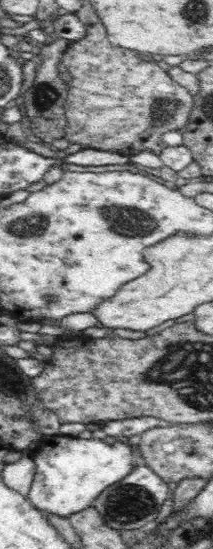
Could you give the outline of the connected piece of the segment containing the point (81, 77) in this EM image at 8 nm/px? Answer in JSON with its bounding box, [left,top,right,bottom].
[61,22,193,157]

